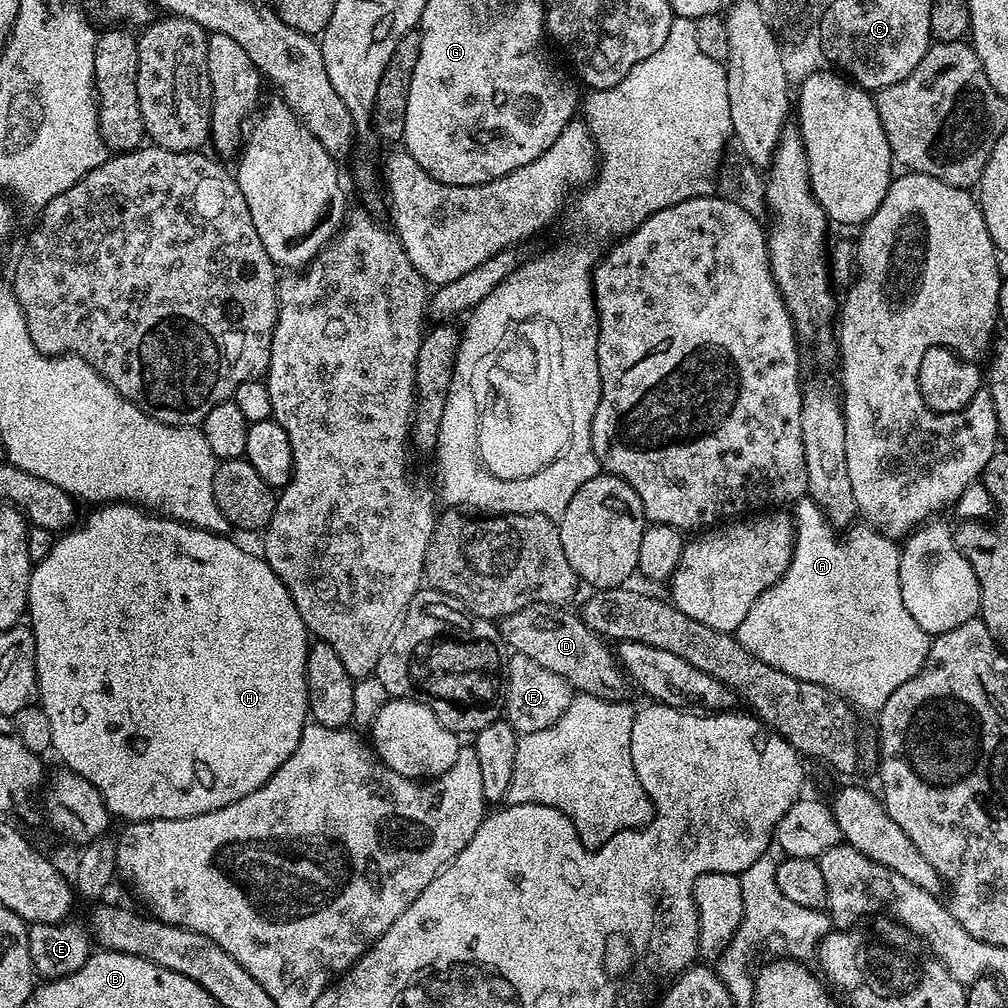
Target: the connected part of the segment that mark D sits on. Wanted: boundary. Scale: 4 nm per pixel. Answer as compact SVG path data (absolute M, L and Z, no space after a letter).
M531 604L499 621L500 636L512 652L521 652L526 658L554 670L577 693L597 696L603 700L625 699L624 691L630 688L617 653L584 625L583 619L564 606Z

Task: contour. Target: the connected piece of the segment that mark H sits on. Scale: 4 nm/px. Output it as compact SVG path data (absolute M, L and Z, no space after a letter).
M105 502L91 509L93 512L84 520L84 528L79 526L65 531L57 539L54 550L46 559L39 561L32 569L30 578L30 594L28 595L27 619L34 634L36 643L36 673L38 674L38 686L40 687L39 707L43 708L46 718L50 718L50 730L52 731L52 748L54 752L64 759L63 767L69 772L76 772L86 782L90 782L102 794L104 805L108 807L109 813L116 816L120 822L139 822L142 820L184 820L188 816L197 816L213 812L219 808L230 806L246 794L261 788L267 780L294 754L294 750L299 746L302 738L304 725L309 723L308 714L308 691L306 690L306 658L308 657L308 645L310 643L310 633L308 627L302 622L302 614L298 614L298 606L294 606L294 598L290 598L290 590L282 586L282 578L270 570L263 558L259 555L251 556L244 548L239 548L232 540L227 540L227 535L218 532L207 532L201 528L193 528L191 524L182 524L179 520L165 518L160 514L153 514L143 507L131 502Z

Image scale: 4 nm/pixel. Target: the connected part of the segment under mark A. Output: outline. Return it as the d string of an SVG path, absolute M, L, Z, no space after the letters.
M823 518L798 520L795 525L796 541L792 547L790 566L786 566L786 574L782 574L782 578L774 586L770 586L762 594L758 594L754 606L750 606L746 618L742 618L742 622L736 628L734 633L736 640L746 651L754 654L754 658L766 662L766 666L774 666L774 670L782 670L782 674L790 674L790 678L826 686L831 692L840 693L858 708L860 706L864 711L872 712L872 714L879 713L886 698L890 698L890 694L894 694L894 690L898 690L898 686L902 686L902 682L910 682L910 678L914 678L914 674L918 674L922 662L926 662L926 654L929 652L931 644L929 633L924 632L922 626L918 626L918 622L912 617L911 607L906 603L905 590L900 585L901 545L895 539L884 536L883 533L877 532L864 522L849 527L846 532L848 537L844 541L836 540L837 533L832 525Z

